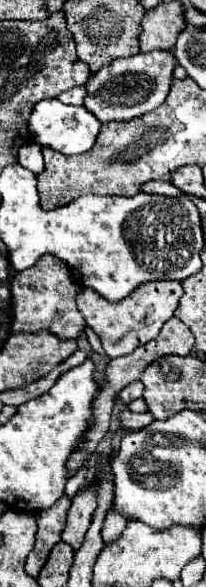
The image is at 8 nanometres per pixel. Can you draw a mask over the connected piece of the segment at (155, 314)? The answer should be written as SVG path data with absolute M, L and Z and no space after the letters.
M151 281L137 287L133 295L127 295L125 299L111 303L103 299L99 293L95 293L93 289L83 287L77 293L77 309L85 317L85 323L99 335L107 357L113 359L113 357L129 355L139 345L145 345L147 341L151 341L161 331L161 327L173 317L181 291L183 287L179 281Z

